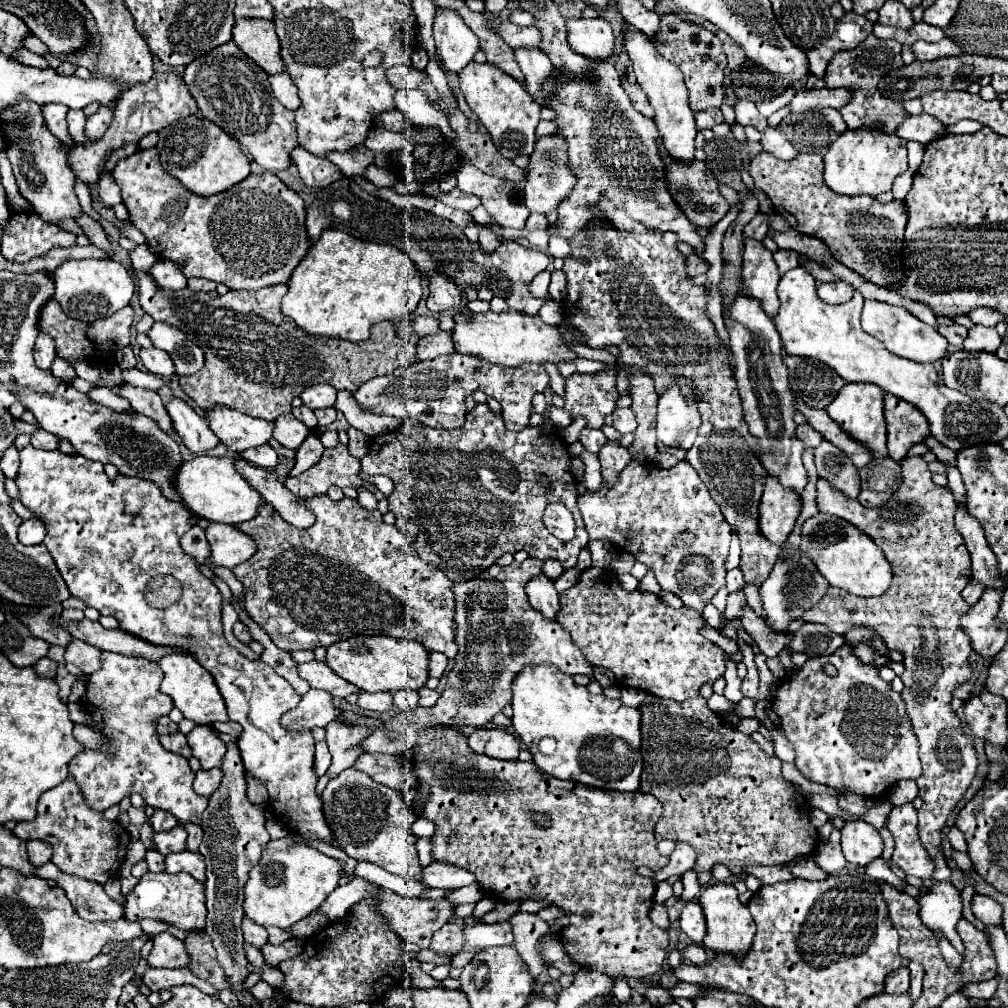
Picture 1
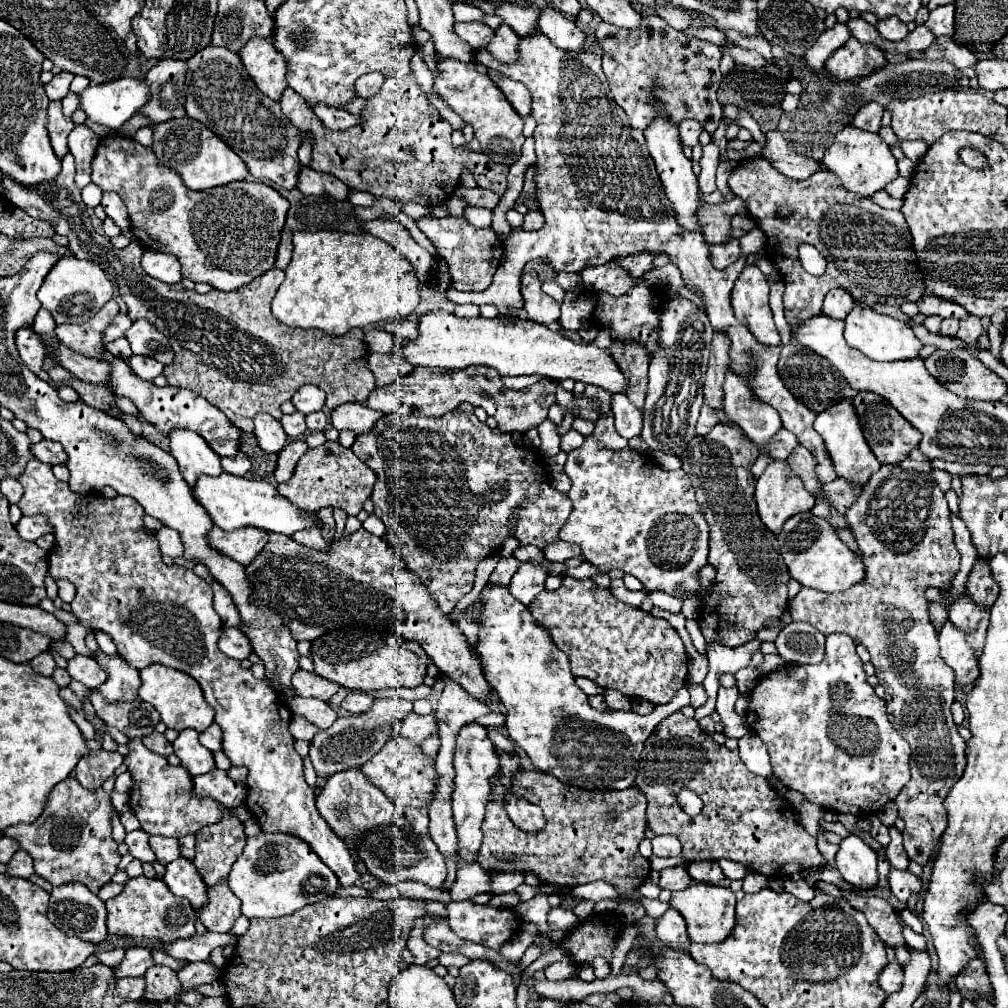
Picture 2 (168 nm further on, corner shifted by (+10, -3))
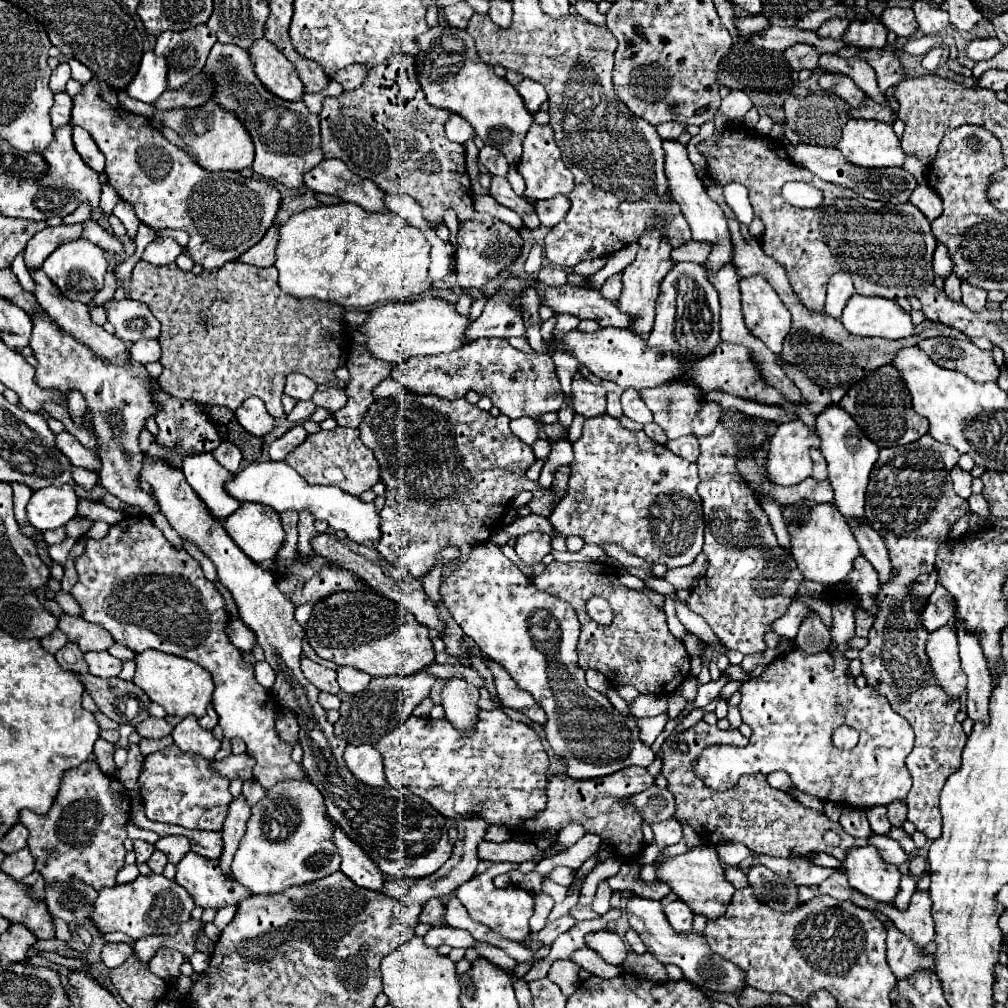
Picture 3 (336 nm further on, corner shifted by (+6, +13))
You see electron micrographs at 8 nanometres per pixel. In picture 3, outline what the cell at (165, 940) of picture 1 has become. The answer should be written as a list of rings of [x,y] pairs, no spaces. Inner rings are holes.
[[[104,944],[102,952],[100,952],[100,960],[104,966],[108,968],[118,968],[124,964],[124,960],[132,954],[132,946],[128,944]]]

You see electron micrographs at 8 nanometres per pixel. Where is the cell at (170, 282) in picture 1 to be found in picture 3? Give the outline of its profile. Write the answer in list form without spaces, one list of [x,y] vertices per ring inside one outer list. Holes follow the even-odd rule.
[[[156,238],[154,242],[150,242],[144,248],[142,260],[150,262],[154,266],[164,266],[164,264],[174,262],[180,252],[182,252],[182,248],[178,246],[176,240],[172,240],[172,238]]]

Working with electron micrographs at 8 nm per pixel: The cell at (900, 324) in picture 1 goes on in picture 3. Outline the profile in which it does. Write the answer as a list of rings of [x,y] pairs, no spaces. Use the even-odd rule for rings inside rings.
[[[854,294],[842,312],[842,324],[848,332],[856,336],[880,336],[900,340],[914,334],[910,314],[904,312],[894,300],[876,296],[868,298]]]

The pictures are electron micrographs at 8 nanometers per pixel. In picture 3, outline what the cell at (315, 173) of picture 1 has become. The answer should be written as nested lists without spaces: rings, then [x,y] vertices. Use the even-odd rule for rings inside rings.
[[[322,160],[304,176],[304,184],[312,192],[338,196],[342,202],[354,202],[368,212],[386,212],[384,192],[374,182],[352,174],[342,160]]]

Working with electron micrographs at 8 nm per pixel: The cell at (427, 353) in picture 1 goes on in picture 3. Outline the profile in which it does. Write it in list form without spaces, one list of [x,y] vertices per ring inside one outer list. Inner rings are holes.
[[[352,346],[346,366],[350,370],[350,384],[346,388],[348,402],[344,408],[334,412],[334,418],[340,426],[358,428],[368,406],[374,402],[372,390],[390,376],[392,364],[372,358],[364,346]]]

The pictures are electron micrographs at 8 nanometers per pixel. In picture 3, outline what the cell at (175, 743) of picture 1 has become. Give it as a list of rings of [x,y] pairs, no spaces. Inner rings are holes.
[[[150,716],[136,726],[136,732],[142,738],[164,738],[164,736],[172,734],[172,726],[164,718],[152,718]]]

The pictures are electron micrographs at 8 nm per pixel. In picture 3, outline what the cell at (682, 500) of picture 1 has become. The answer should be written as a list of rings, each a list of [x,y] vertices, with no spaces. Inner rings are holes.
[[[604,414],[588,418],[578,442],[574,442],[574,462],[568,492],[550,514],[550,522],[558,536],[580,536],[588,544],[618,542],[628,552],[658,562],[666,568],[680,568],[694,562],[704,546],[704,514],[702,500],[696,492],[698,470],[696,464],[678,458],[670,448],[652,442],[642,430],[628,430],[620,420]]]

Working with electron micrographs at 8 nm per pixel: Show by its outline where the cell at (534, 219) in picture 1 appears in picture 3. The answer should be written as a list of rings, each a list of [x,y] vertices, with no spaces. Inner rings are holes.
[[[564,194],[536,202],[536,214],[540,218],[540,224],[548,226],[548,228],[556,226],[566,216],[568,210],[570,210],[570,198]]]

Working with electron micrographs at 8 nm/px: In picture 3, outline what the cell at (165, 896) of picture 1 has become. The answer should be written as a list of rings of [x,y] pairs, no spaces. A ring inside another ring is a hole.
[[[162,874],[138,876],[130,884],[118,884],[114,888],[98,890],[98,900],[94,902],[94,928],[100,934],[108,932],[124,932],[134,940],[152,936],[152,934],[172,934],[180,928],[182,922],[190,920],[190,912],[194,908],[194,900],[178,886],[174,880],[164,878]]]

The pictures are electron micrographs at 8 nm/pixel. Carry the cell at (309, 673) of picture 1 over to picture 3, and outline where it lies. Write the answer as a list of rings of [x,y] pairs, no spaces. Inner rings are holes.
[[[304,656],[302,658],[302,672],[322,692],[330,692],[330,694],[338,694],[340,692],[340,686],[336,682],[336,672],[334,670],[324,668],[324,666],[312,662],[310,658]]]

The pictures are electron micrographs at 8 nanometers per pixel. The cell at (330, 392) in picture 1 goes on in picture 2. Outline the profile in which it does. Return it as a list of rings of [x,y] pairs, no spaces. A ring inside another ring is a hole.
[[[302,386],[294,396],[292,396],[292,404],[298,412],[302,414],[310,414],[310,412],[318,412],[324,408],[326,404],[326,394],[322,390],[318,390],[316,386]]]

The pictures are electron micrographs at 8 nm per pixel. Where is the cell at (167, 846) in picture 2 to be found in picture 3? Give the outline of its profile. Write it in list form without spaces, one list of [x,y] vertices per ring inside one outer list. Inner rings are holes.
[[[166,836],[156,842],[156,848],[166,854],[168,862],[178,864],[182,856],[190,852],[190,842],[186,836]]]

